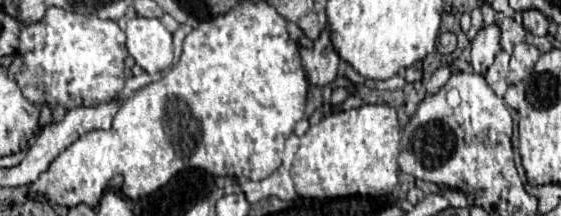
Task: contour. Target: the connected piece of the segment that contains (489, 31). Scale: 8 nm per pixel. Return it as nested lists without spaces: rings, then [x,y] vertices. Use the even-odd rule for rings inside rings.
[[[497,24],[483,26],[475,34],[475,38],[471,40],[471,64],[475,74],[485,74],[487,68],[493,64],[495,54],[501,50],[499,38],[501,38],[501,30]]]

